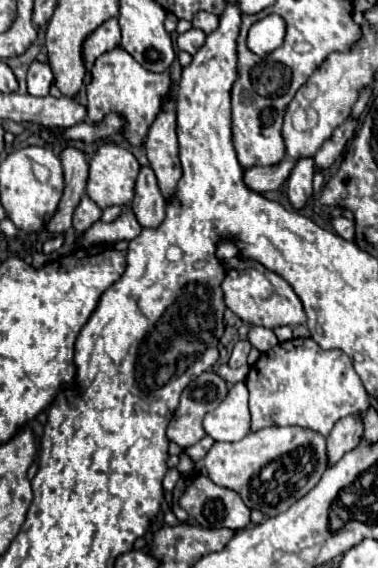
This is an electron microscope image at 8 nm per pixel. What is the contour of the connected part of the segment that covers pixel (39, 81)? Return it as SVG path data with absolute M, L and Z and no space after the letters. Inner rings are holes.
M33 61L29 71L27 71L27 89L29 89L29 93L37 95L37 97L45 97L49 93L51 81L53 81L53 73L51 73L49 63Z

